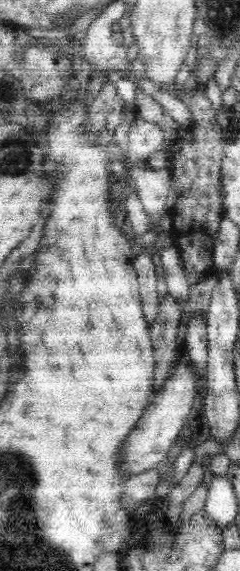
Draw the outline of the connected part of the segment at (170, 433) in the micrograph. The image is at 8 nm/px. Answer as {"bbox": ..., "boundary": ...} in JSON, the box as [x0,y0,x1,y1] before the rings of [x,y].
{"bbox":[119,362,199,475],"boundary":[[[177,362],[175,374],[169,376],[163,387],[153,395],[151,403],[129,433],[129,437],[123,441],[119,459],[120,469],[126,475],[139,475],[148,469],[157,468],[168,457],[168,451],[179,439],[184,425],[194,416],[190,411],[197,395],[199,377],[190,364],[185,365],[182,362]]]}

